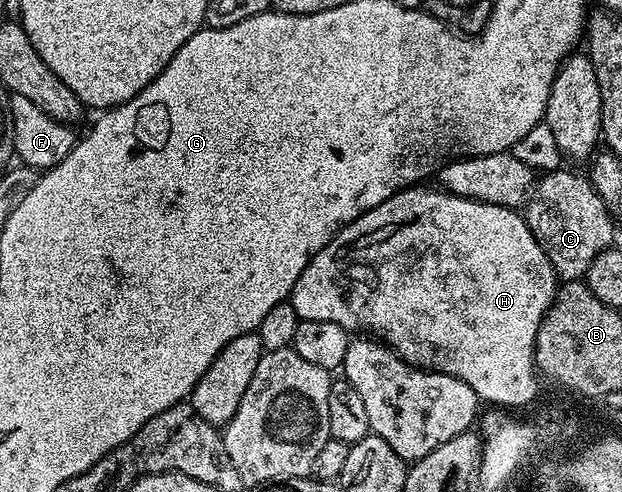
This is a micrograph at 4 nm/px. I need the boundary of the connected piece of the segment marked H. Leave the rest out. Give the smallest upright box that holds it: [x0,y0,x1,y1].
[290,185,558,409]

